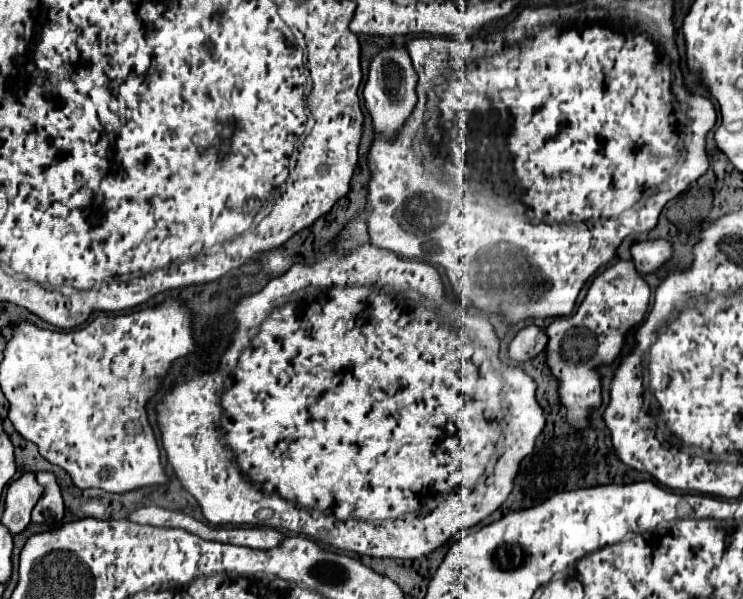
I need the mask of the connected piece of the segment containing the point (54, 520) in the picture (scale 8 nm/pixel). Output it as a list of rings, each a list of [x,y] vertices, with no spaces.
[[[37,473],[37,483],[43,487],[43,495],[33,509],[33,523],[45,523],[49,527],[59,527],[63,521],[63,499],[53,473]]]

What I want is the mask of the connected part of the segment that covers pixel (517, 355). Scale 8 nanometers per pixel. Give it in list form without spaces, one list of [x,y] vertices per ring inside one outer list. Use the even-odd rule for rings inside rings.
[[[527,325],[509,343],[509,357],[515,363],[523,363],[523,361],[529,361],[535,355],[539,355],[545,345],[547,345],[545,331],[541,331],[535,325]]]

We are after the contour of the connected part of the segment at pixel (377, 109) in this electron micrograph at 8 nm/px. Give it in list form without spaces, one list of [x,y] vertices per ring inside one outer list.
[[[405,47],[383,49],[371,59],[363,97],[365,97],[367,109],[373,117],[375,135],[381,133],[385,137],[393,137],[399,131],[399,127],[405,123],[405,119],[411,115],[411,111],[417,103],[415,85],[417,85],[417,73],[413,71],[413,65],[411,65],[411,59],[409,59],[409,53]]]

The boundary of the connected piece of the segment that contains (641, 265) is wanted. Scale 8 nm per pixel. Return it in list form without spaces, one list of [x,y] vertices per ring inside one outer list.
[[[663,239],[635,243],[631,247],[631,255],[633,255],[635,269],[641,275],[647,275],[647,273],[655,273],[665,263],[671,261],[671,257],[673,257],[673,245],[669,241],[663,241]]]

